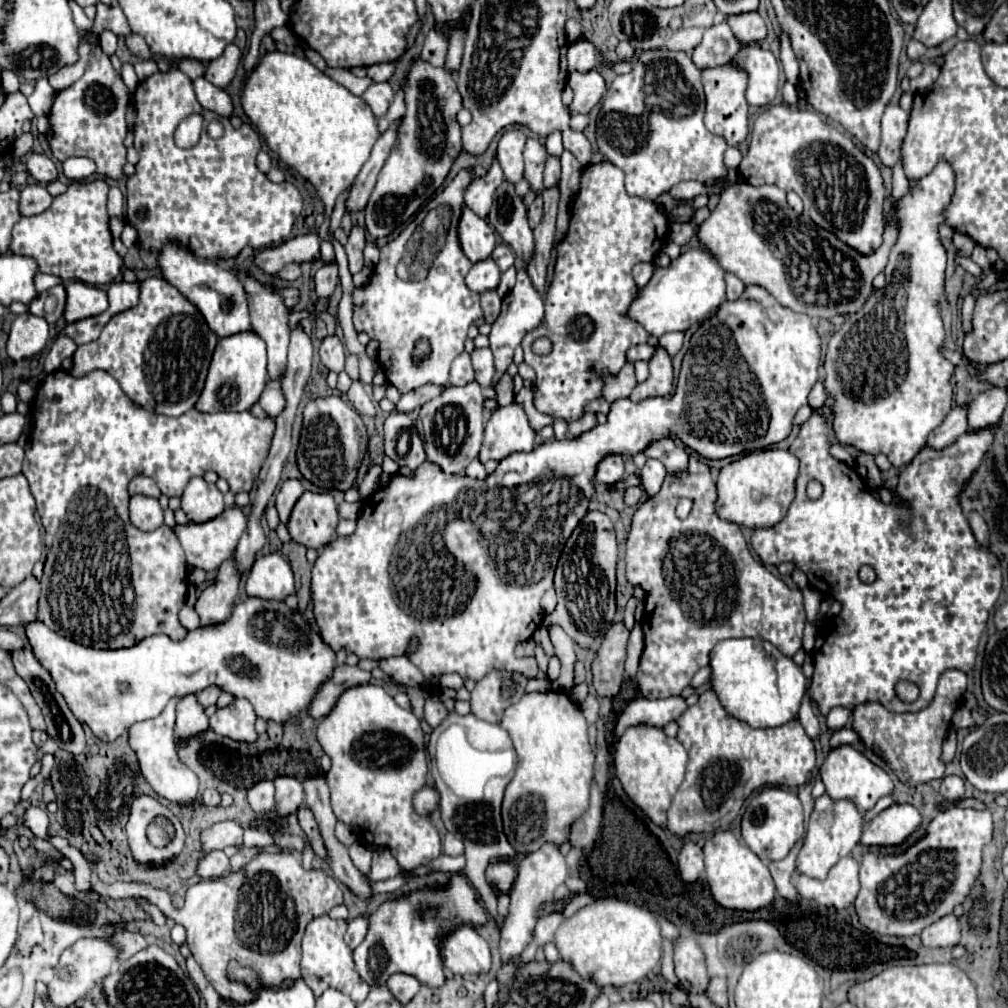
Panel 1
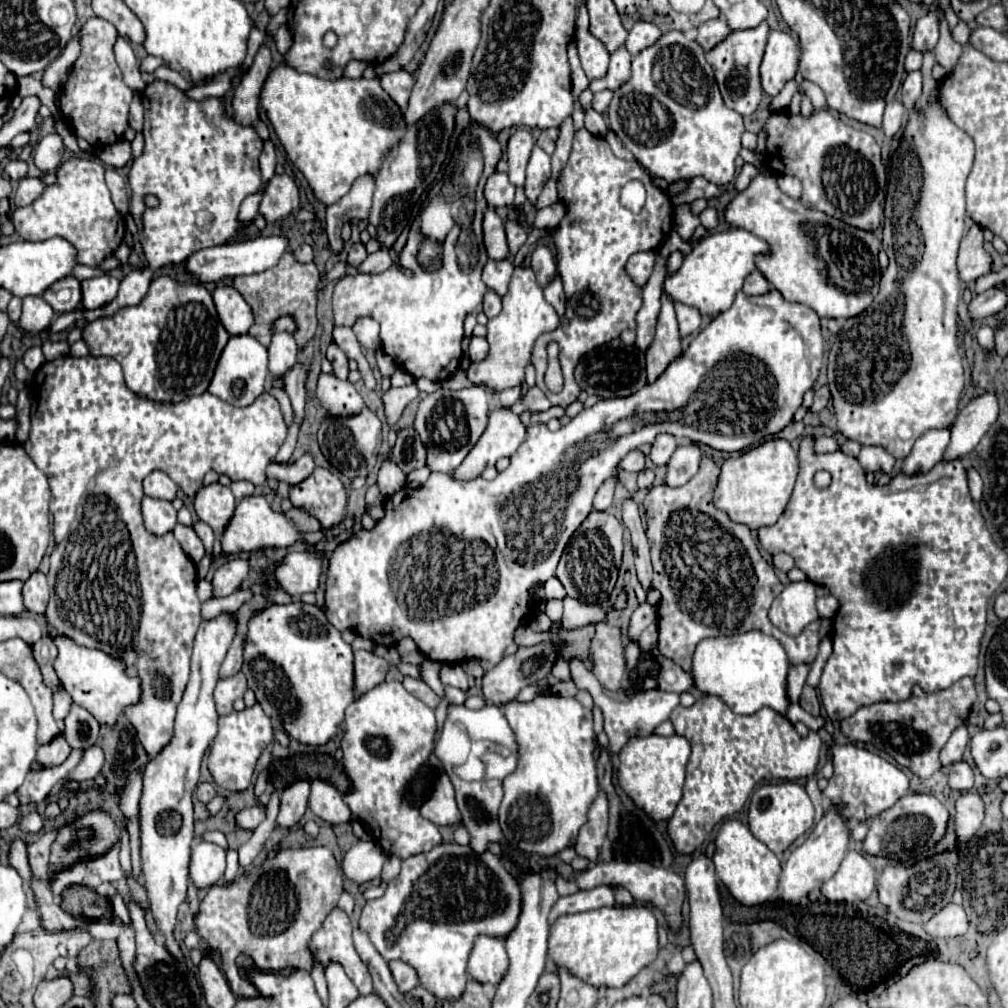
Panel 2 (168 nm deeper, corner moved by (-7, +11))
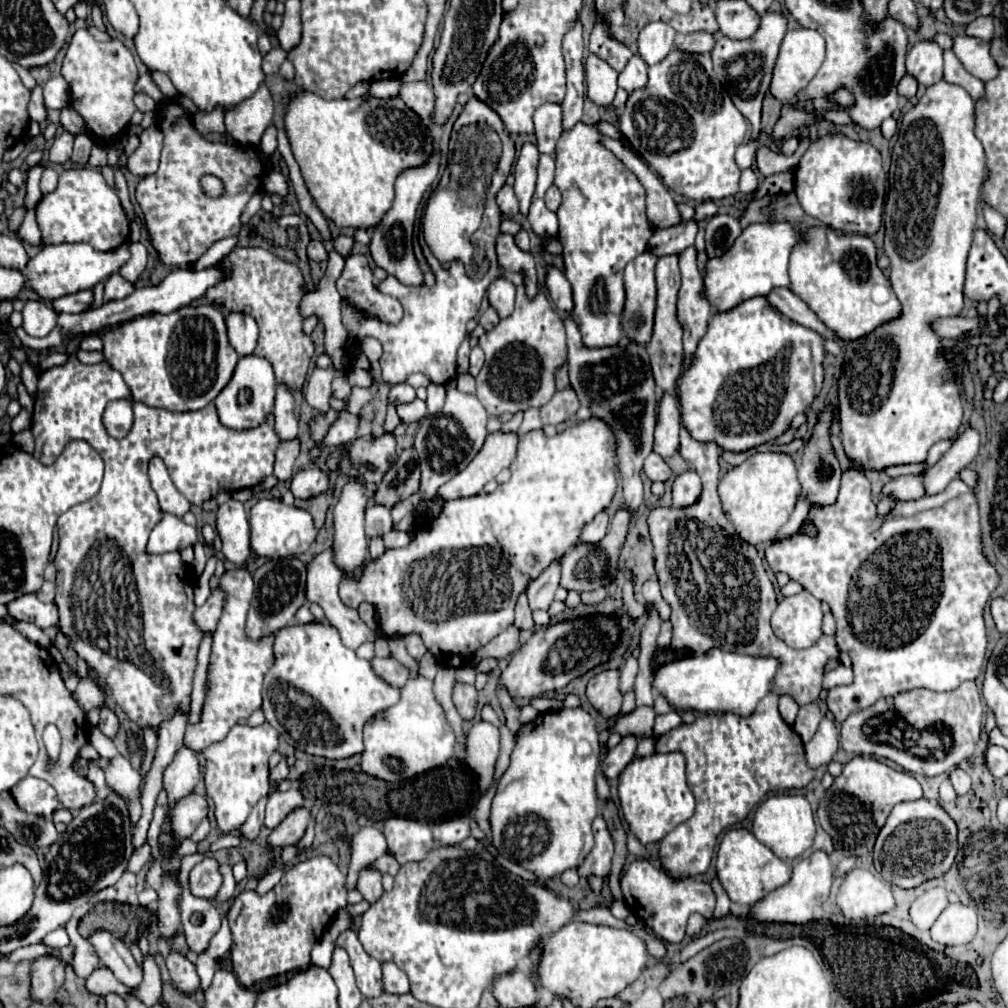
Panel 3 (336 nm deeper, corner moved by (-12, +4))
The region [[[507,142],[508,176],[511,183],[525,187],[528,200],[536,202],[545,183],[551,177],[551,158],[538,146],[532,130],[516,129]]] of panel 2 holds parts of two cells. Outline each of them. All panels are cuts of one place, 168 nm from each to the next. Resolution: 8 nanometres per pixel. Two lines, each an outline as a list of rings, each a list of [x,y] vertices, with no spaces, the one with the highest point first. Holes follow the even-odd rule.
[[[524,127],[516,129],[507,142],[508,176],[511,183],[524,186],[526,181],[526,166],[531,155],[533,145],[536,144],[532,130]]]
[[[534,144],[526,166],[526,181],[524,184],[525,195],[530,202],[536,202],[545,183],[551,177],[551,169],[550,155],[546,154],[541,146]]]

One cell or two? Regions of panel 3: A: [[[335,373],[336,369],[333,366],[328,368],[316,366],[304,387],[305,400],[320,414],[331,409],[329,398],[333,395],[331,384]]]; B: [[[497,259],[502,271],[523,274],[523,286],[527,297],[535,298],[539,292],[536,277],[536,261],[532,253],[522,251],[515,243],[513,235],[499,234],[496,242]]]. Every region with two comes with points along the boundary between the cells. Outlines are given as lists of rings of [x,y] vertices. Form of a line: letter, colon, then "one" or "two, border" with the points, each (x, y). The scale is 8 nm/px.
A: one
B: one

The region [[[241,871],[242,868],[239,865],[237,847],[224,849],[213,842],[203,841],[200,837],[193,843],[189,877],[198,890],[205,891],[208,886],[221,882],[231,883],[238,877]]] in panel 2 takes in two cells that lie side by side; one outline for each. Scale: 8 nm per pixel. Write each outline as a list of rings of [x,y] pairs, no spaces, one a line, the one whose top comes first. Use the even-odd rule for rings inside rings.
[[[200,837],[192,845],[189,877],[194,886],[205,891],[208,886],[223,882],[226,870],[226,849],[203,841]]]
[[[231,847],[226,849],[226,870],[223,882],[231,883],[238,877],[242,868],[239,865],[238,849],[237,847]]]

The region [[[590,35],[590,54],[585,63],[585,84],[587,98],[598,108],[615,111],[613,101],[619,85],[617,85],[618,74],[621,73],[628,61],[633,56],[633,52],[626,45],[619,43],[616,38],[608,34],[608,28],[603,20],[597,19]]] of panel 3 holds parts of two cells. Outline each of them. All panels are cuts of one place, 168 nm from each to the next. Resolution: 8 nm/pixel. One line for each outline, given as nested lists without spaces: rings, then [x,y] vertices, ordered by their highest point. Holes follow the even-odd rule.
[[[597,19],[590,35],[590,54],[606,61],[614,71],[621,73],[633,52],[626,45],[619,43],[616,38],[608,34],[608,28],[603,20]]]
[[[589,54],[585,63],[585,84],[587,98],[598,108],[615,111],[613,101],[619,85],[617,85],[618,72],[614,71],[606,61],[600,57]]]

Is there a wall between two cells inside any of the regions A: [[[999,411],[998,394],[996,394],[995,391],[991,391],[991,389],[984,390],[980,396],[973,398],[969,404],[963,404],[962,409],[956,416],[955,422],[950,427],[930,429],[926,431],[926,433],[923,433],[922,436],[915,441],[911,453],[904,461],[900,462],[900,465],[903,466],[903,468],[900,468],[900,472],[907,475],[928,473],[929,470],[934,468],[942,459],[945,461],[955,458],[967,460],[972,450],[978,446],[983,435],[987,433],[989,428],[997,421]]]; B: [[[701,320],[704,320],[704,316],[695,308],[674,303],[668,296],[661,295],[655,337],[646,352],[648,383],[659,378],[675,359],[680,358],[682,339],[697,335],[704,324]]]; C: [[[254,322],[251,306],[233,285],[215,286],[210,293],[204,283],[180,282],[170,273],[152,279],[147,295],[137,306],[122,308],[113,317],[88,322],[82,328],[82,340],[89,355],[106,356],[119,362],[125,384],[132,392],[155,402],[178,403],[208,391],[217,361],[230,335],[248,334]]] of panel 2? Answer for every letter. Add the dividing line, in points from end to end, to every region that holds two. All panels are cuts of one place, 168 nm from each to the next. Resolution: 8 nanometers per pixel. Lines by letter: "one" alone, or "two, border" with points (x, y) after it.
A: two, border (950, 427), (950, 439), (943, 451), (943, 458)
B: two, border (674, 303), (673, 309), (677, 320), (678, 332), (682, 338)
C: two, border (212, 293), (211, 299), (218, 319), (230, 334)

